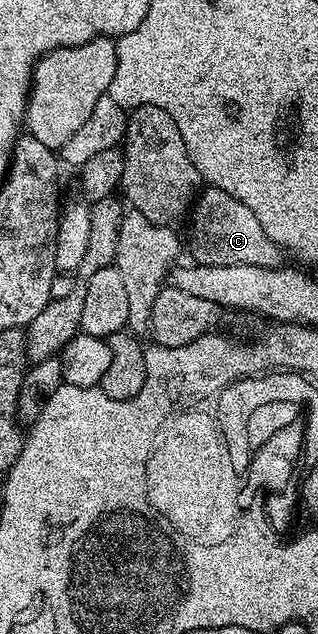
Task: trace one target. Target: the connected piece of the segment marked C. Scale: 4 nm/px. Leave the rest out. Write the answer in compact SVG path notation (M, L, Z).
M205 185L196 195L191 207L192 223L186 234L186 250L192 253L191 261L201 266L229 266L230 264L254 264L255 266L278 266L282 251L266 236L258 216L242 200L222 192L222 188Z

